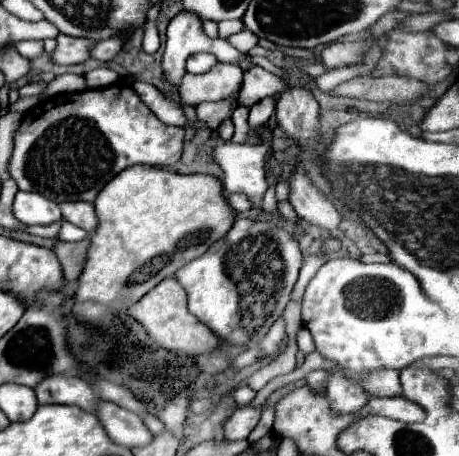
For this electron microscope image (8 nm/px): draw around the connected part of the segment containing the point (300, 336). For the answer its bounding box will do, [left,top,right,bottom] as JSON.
[296,327,316,356]

